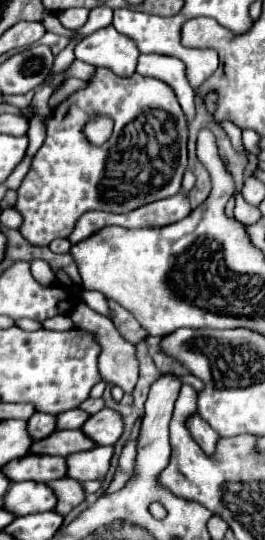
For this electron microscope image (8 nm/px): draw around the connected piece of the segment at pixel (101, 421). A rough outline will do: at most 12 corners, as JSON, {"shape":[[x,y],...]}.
{"shape":[[104,408],[84,422],[96,446],[112,446],[122,434],[122,416]]}

